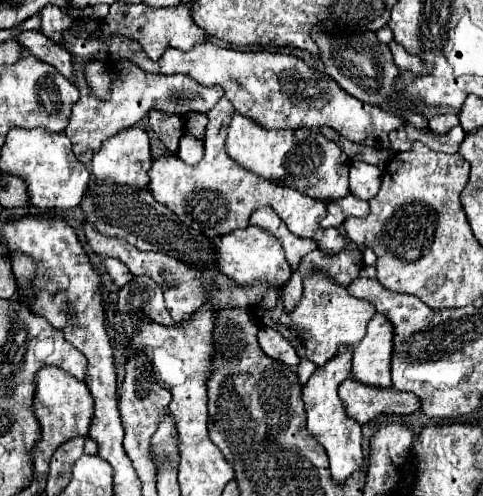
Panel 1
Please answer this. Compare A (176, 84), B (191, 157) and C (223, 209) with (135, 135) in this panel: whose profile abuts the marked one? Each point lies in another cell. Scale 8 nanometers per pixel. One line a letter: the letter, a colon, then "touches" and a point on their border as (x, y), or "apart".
A: touches (111, 136)
B: apart
C: touches (148, 173)

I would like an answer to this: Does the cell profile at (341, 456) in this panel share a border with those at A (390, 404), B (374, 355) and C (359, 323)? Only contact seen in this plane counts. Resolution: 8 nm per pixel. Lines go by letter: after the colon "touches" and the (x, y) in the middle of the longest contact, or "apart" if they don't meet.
A: touches (344, 404)
B: touches (351, 362)
C: touches (336, 354)

